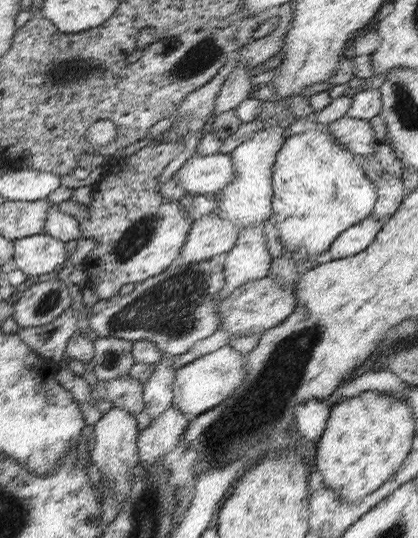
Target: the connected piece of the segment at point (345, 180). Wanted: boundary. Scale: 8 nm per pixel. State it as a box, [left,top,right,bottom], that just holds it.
[274,123,376,264]

